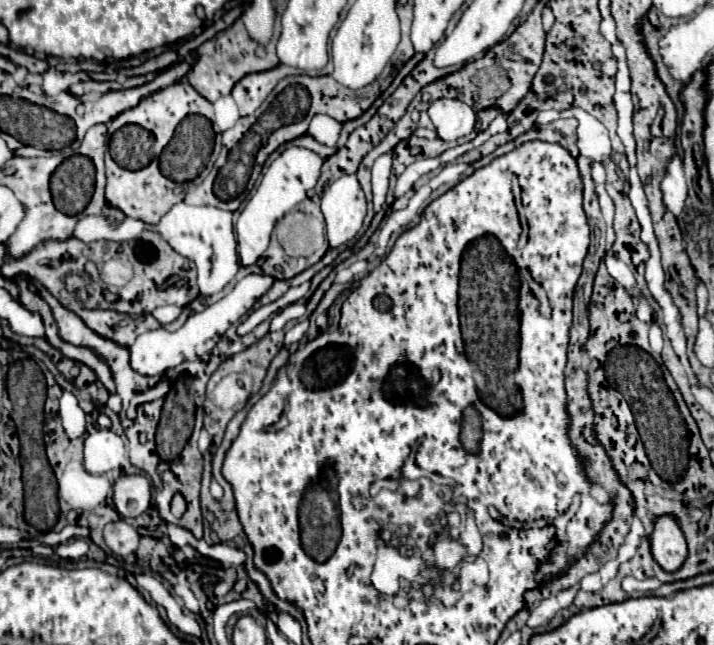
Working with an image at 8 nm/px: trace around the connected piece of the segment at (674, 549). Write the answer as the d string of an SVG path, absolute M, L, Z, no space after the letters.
M671 516L657 520L651 534L651 552L665 572L675 572L683 566L683 562L687 560L687 542L677 520L673 520Z

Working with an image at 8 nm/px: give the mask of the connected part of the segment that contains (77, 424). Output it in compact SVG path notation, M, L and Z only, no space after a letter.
M64 391L59 400L59 413L65 434L73 438L81 438L86 431L86 415L78 405L76 396Z

